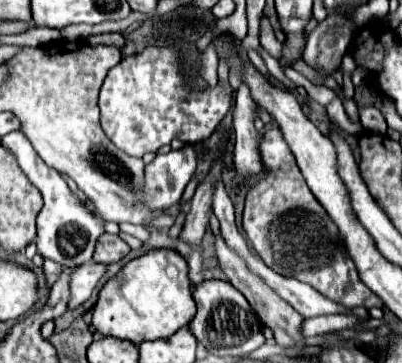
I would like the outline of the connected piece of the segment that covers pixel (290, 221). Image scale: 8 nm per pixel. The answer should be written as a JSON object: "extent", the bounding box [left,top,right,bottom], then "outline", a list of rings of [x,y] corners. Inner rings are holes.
{"extent":[243,127,383,309],"outline":[[[271,127],[263,133],[261,153],[269,175],[247,191],[243,211],[243,229],[257,255],[275,273],[309,283],[319,293],[325,293],[325,297],[341,301],[341,305],[365,309],[383,307],[383,301],[359,279],[353,261],[345,253],[345,245],[341,245],[337,227],[305,185],[279,127]]]}

